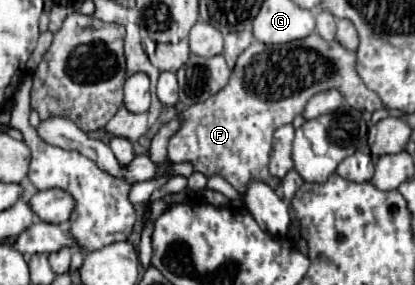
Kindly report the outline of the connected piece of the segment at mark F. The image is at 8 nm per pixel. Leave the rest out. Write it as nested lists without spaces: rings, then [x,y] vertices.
[[[313,32],[311,36],[307,36],[303,40],[295,40],[295,42],[281,44],[281,46],[267,46],[261,42],[253,42],[239,56],[239,60],[233,68],[231,80],[223,90],[219,90],[205,102],[197,102],[195,106],[189,106],[189,108],[183,108],[181,112],[177,112],[177,116],[181,118],[181,128],[169,138],[169,158],[171,158],[171,162],[191,160],[193,168],[205,176],[221,174],[223,178],[227,178],[231,182],[231,186],[237,192],[243,192],[251,178],[259,178],[259,180],[267,182],[269,186],[275,186],[279,180],[271,178],[269,170],[267,170],[273,132],[279,126],[291,124],[293,118],[303,112],[303,106],[307,104],[307,98],[311,98],[311,94],[331,90],[331,88],[339,90],[341,96],[347,100],[347,104],[357,110],[373,112],[373,110],[383,108],[383,102],[379,100],[379,96],[375,96],[371,90],[367,90],[363,80],[355,72],[355,54],[343,50],[343,46],[339,46],[337,40],[323,42],[323,38],[319,38],[319,34]]]

